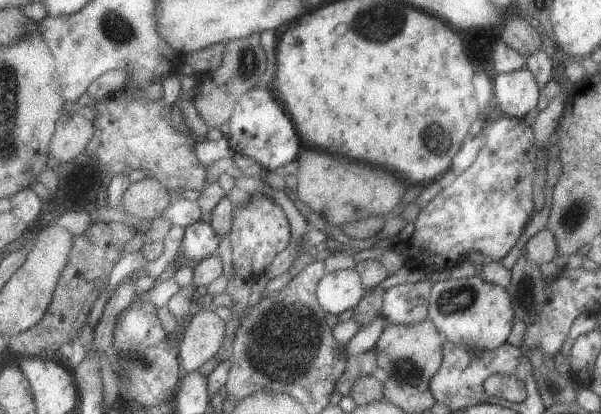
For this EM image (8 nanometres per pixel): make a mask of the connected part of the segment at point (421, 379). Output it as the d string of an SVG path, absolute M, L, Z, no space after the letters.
M426 318L424 322L414 325L387 325L382 330L374 350L378 367L382 368L389 378L421 388L426 387L430 378L438 371L443 346L440 344L440 334Z

